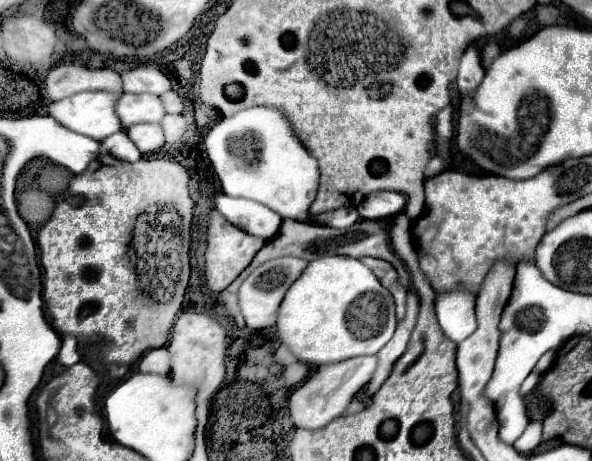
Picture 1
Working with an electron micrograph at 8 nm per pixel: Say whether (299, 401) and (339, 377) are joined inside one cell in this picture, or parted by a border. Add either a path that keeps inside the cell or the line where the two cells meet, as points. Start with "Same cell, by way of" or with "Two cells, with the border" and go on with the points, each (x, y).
Same cell, by way of (300, 396)

